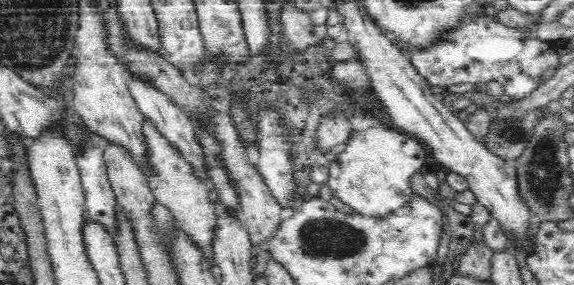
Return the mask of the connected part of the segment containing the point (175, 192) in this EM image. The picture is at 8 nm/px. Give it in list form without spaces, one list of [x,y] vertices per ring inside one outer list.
[[[145,121],[145,136],[148,137],[149,160],[151,164],[157,168],[157,175],[148,181],[149,187],[153,195],[157,198],[158,203],[164,206],[175,216],[175,220],[185,228],[185,232],[189,232],[197,244],[210,254],[210,241],[212,240],[212,229],[214,226],[214,207],[210,205],[207,184],[202,181],[196,181],[190,173],[190,168],[186,165],[177,151],[175,151],[167,140],[163,140],[161,135],[157,134],[150,123]]]

